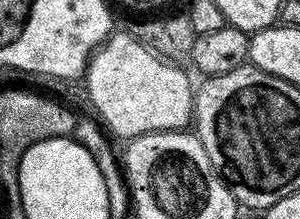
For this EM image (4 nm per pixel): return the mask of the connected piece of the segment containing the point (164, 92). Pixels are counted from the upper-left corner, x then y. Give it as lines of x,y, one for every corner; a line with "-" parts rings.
120,33
96,48
83,76
83,83
89,86
89,99
101,114
100,122
109,131
111,129
115,134
122,135
125,141
152,131
188,128
194,122
195,87
189,84
188,77
173,63
176,62
166,61
136,38
128,39

